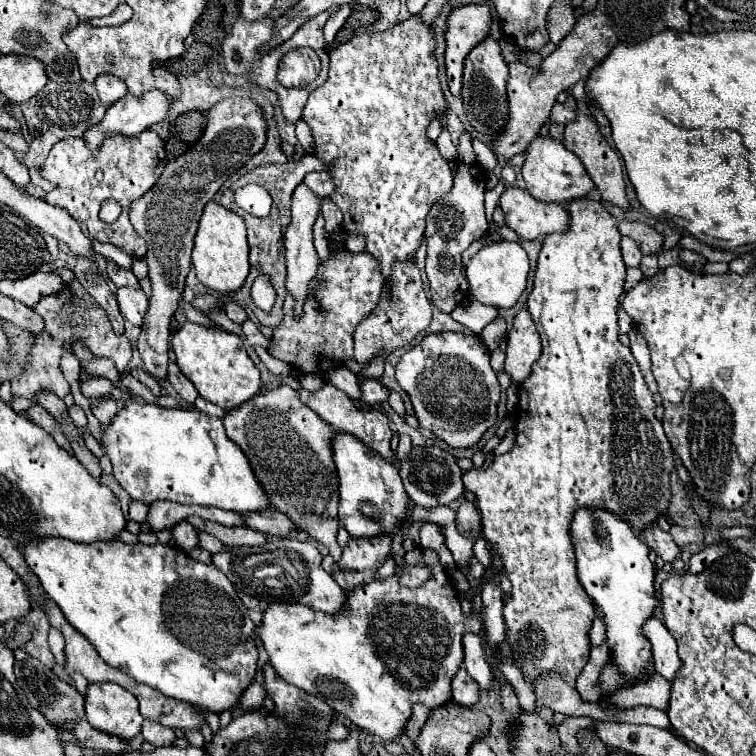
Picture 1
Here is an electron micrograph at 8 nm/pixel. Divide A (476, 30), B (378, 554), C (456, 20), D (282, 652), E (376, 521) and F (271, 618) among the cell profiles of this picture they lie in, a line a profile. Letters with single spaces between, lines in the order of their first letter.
A C
B
D F
E

